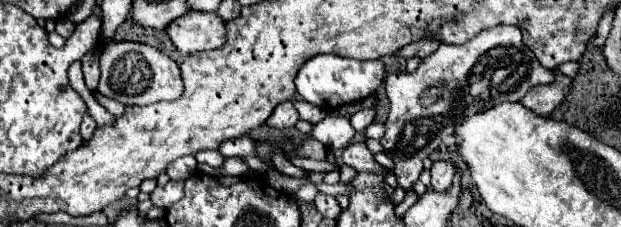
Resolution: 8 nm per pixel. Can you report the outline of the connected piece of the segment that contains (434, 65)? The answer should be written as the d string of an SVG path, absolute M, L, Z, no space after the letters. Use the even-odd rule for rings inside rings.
M506 23L484 29L462 45L442 43L438 51L422 59L414 73L388 75L386 93L390 99L390 113L386 119L386 133L380 143L384 153L394 161L398 185L412 189L412 183L420 177L422 159L442 143L442 137L452 135L454 119L460 119L460 115L472 115L472 111L494 107L502 101L520 101L534 85L552 83L552 77L554 71L544 69L534 53L524 47L520 27ZM432 83L446 85L444 97L440 97L440 103L424 109L420 105L420 91Z

